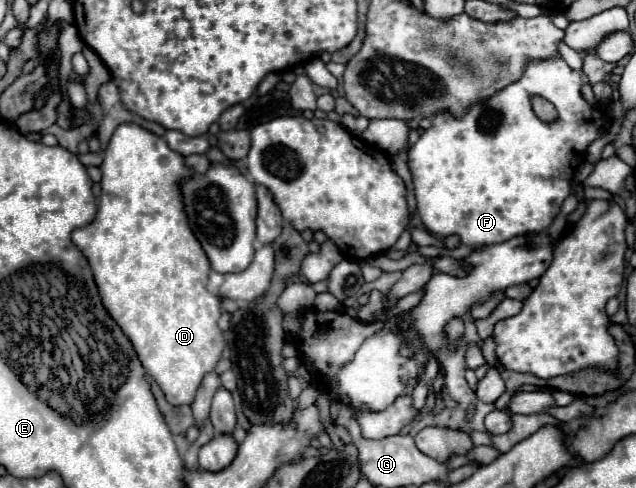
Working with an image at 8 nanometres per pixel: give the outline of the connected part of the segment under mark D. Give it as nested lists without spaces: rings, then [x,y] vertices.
[[[123,123],[115,129],[101,163],[103,195],[99,199],[97,217],[91,225],[75,229],[71,239],[91,263],[95,283],[109,315],[123,327],[131,339],[145,371],[157,381],[171,405],[193,403],[195,391],[207,371],[213,371],[225,347],[223,333],[217,325],[221,315],[221,299],[207,291],[209,259],[195,239],[181,193],[181,181],[193,175],[185,165],[185,157],[171,151],[163,137],[135,125]]]

